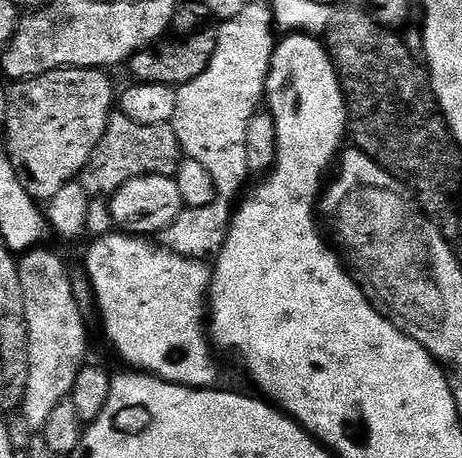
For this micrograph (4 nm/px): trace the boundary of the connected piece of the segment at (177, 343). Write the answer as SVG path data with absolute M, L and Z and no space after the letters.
M112 231L106 233L104 237L96 237L87 249L87 273L86 280L91 282L91 292L94 304L99 304L99 313L103 316L103 333L107 336L107 341L119 352L119 357L124 361L124 366L140 373L152 373L155 377L160 377L162 381L168 381L174 385L187 385L191 389L209 389L220 384L219 365L215 362L216 350L209 336L209 294L211 291L211 279L213 269L206 260L186 257L180 253L156 243L143 235L132 235L122 231Z

